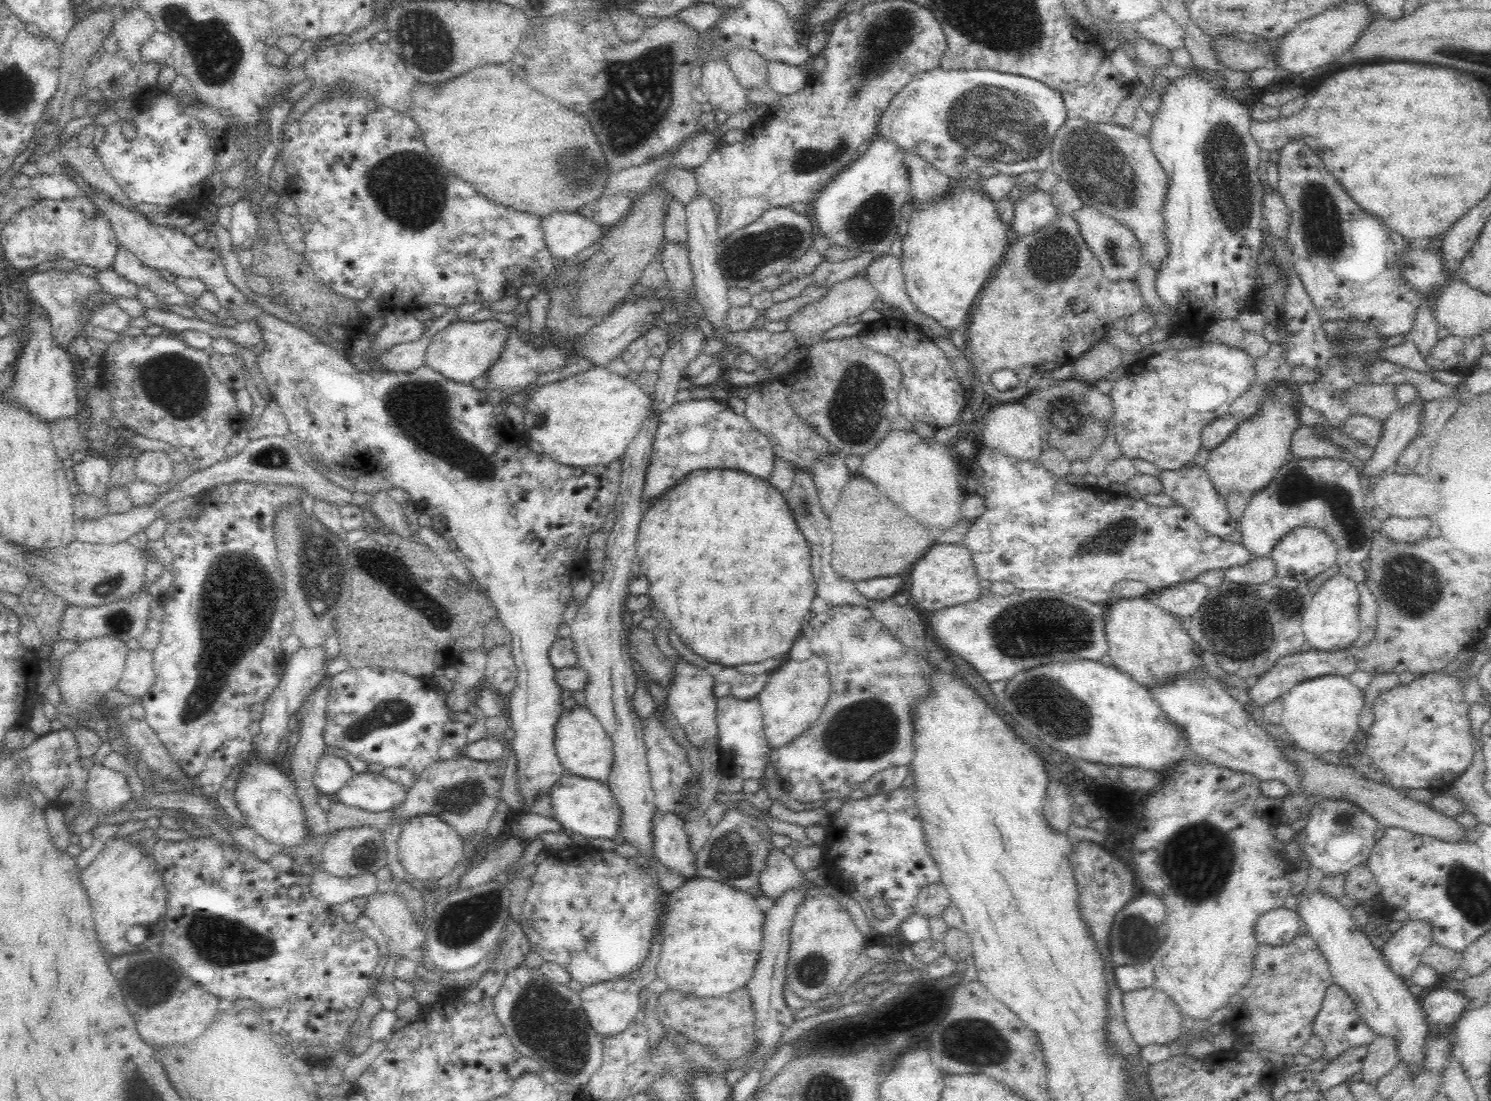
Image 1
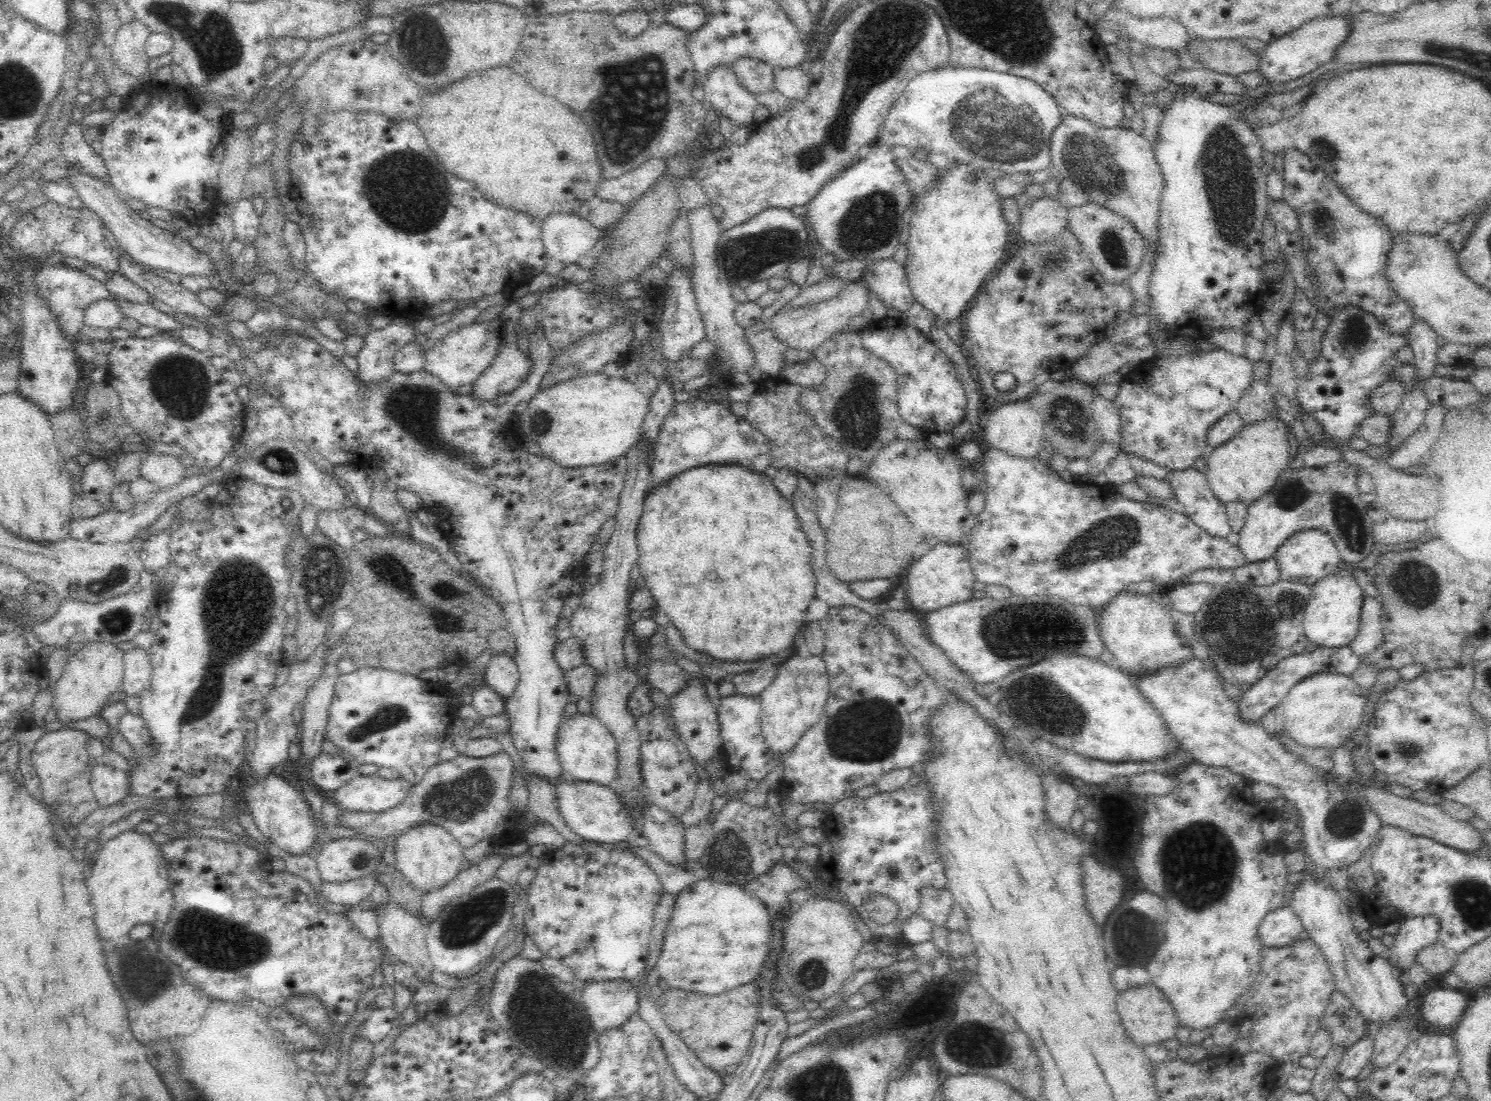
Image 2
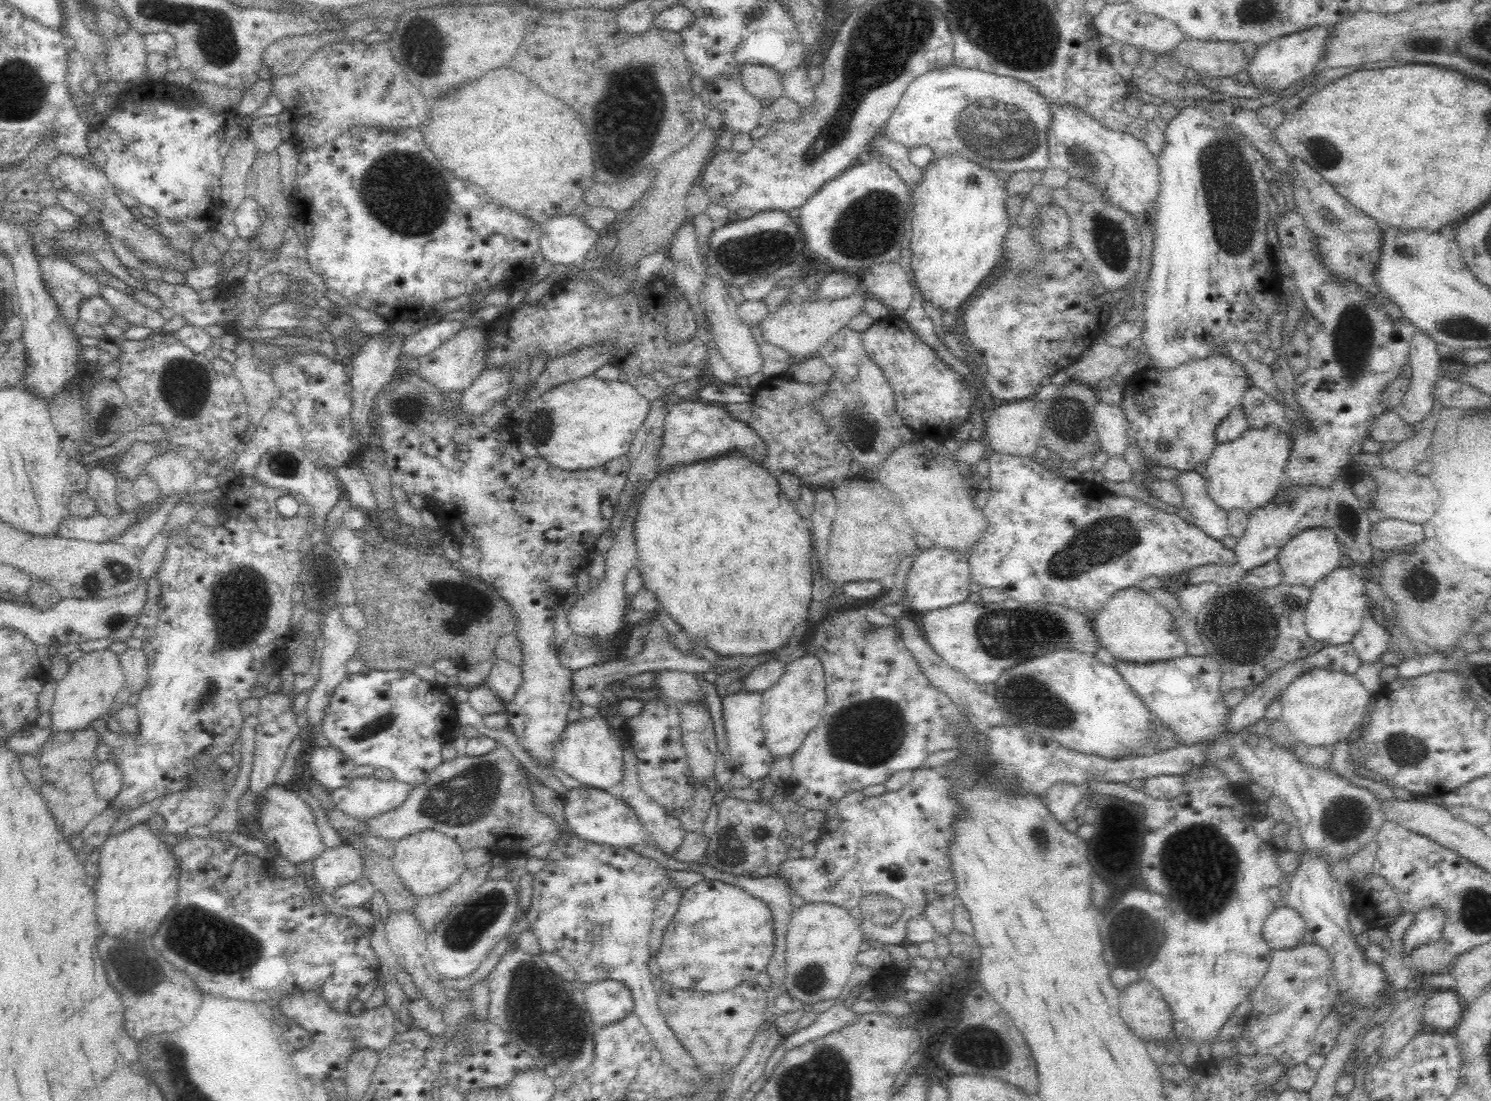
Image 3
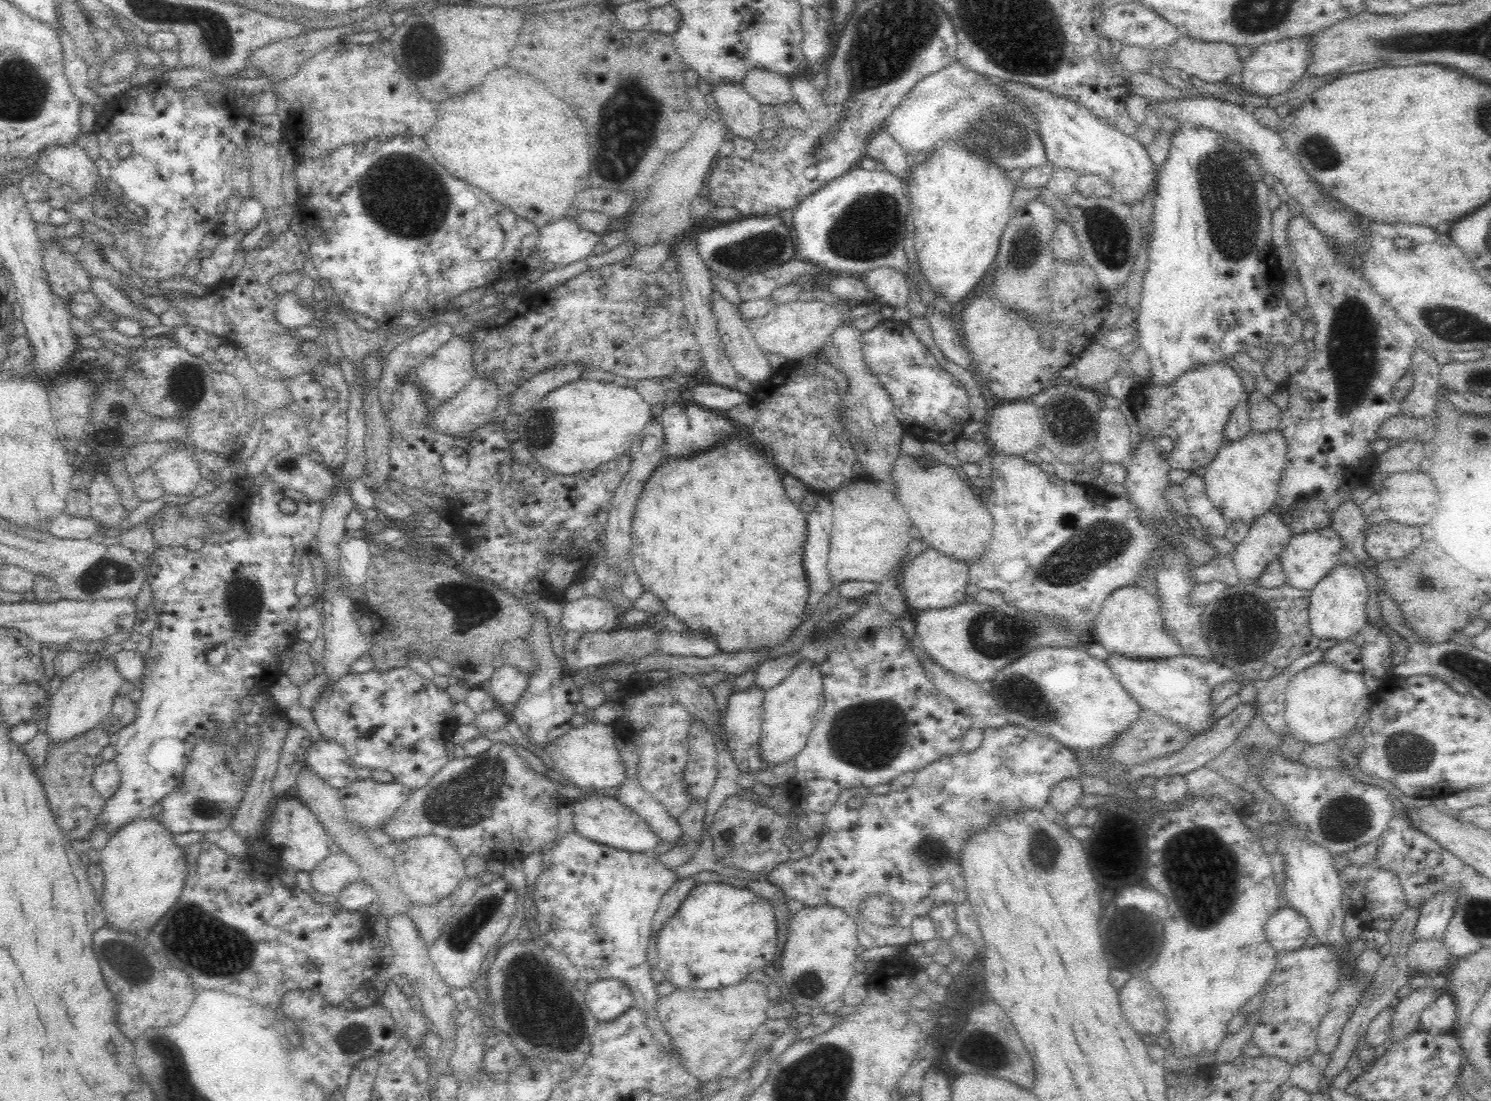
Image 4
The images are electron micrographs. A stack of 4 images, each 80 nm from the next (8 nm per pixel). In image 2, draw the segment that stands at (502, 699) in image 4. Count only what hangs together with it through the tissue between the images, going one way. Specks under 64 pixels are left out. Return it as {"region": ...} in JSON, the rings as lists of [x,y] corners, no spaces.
{"region":[[[498,653],[490,659],[485,668],[486,684],[500,696],[508,698],[516,690],[520,675],[515,659],[504,653]]]}

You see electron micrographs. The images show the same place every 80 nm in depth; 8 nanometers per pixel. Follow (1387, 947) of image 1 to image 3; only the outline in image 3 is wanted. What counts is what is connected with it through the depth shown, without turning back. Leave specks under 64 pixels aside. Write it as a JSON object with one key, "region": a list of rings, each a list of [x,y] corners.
{"region":[[[1437,904],[1417,912],[1404,937],[1403,949],[1406,956],[1422,944],[1440,941],[1443,937],[1445,920],[1444,909]]]}

